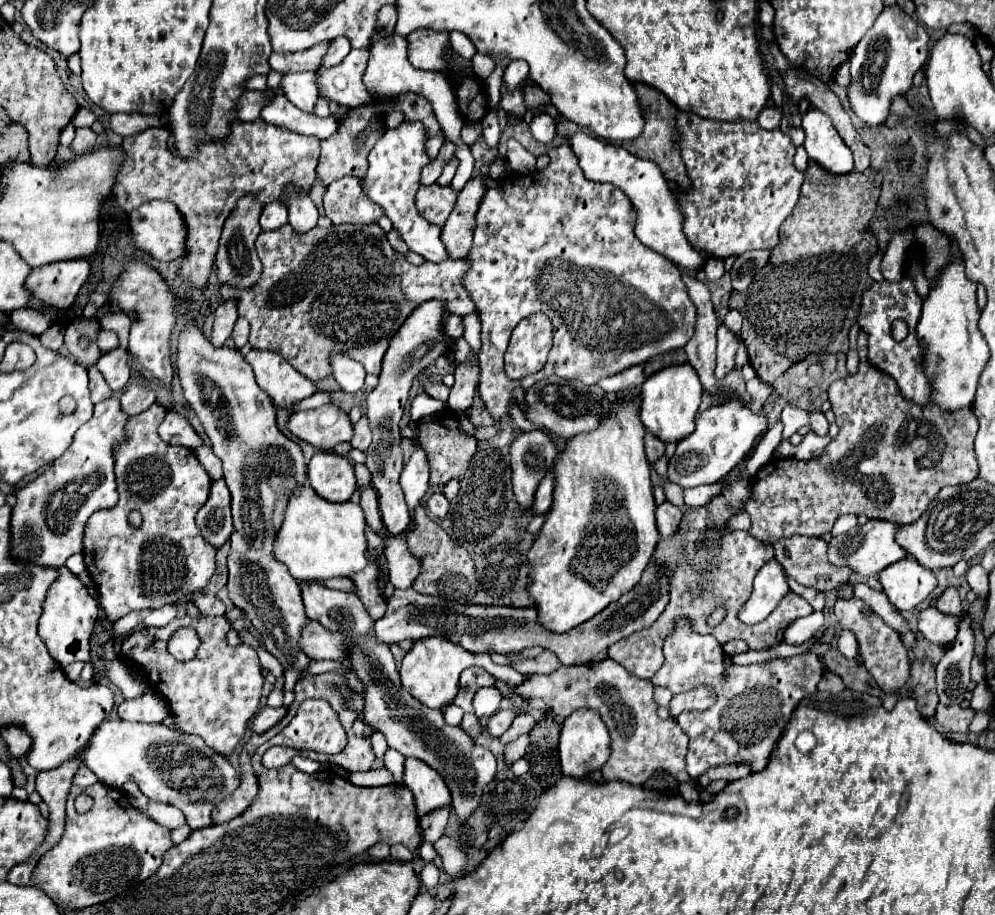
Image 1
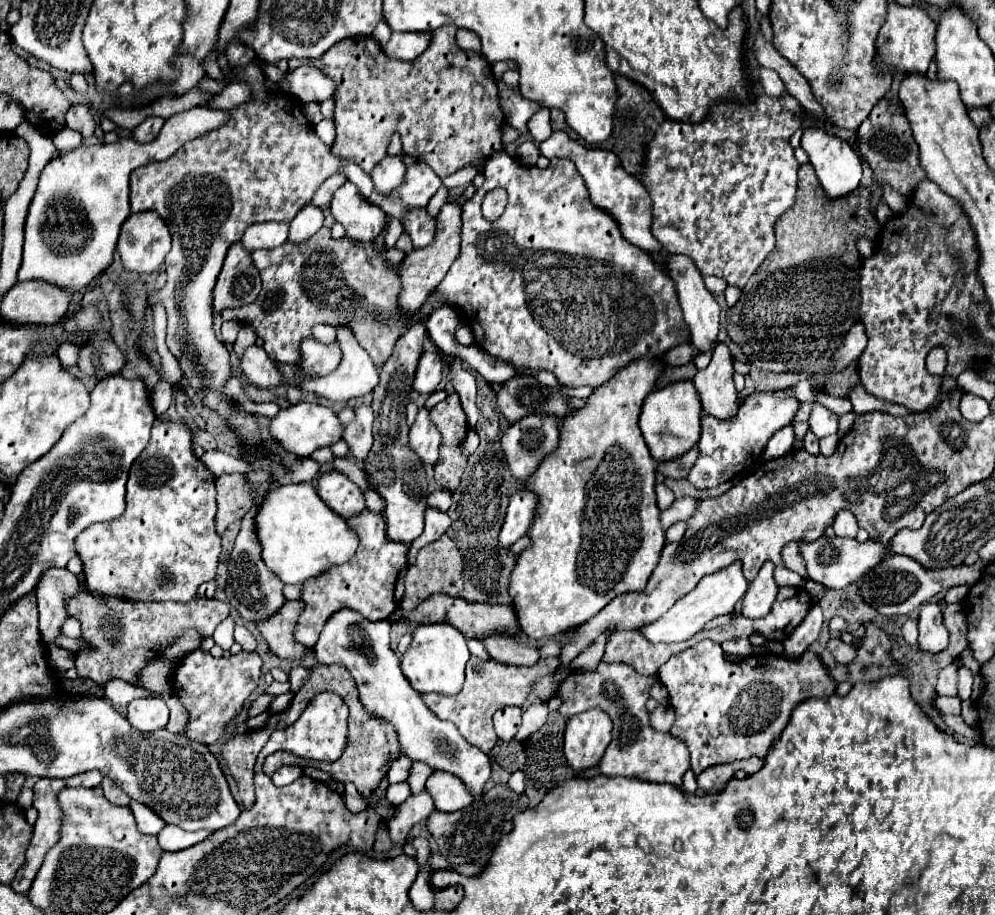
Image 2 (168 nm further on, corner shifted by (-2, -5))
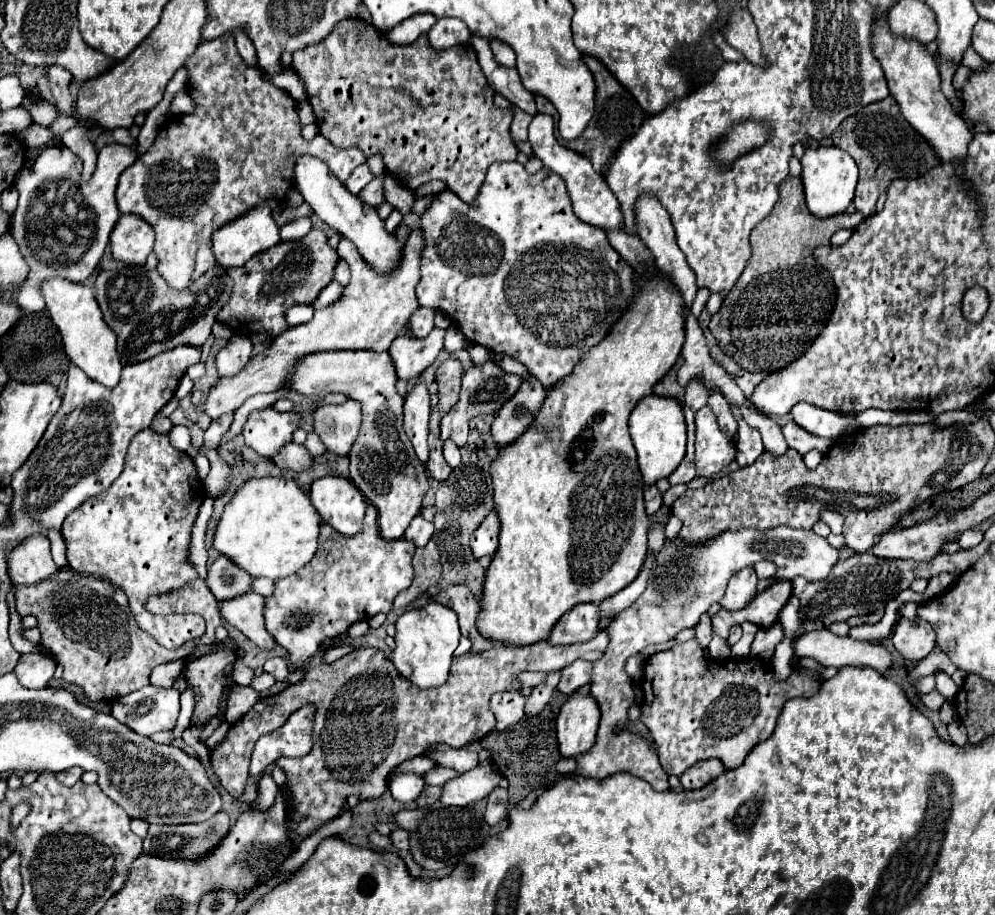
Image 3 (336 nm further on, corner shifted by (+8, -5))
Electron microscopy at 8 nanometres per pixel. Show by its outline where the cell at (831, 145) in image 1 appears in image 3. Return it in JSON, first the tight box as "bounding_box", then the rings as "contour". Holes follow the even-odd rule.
{"bounding_box":[803,145,857,217],"contour":[[[821,145],[817,149],[807,147],[803,157],[803,187],[807,197],[807,207],[817,217],[831,217],[847,209],[847,205],[853,201],[853,191],[857,185],[857,163],[839,147],[833,145]]]}

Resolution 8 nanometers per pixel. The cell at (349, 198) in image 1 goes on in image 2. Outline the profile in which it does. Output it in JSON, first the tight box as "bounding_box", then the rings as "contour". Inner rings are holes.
{"bounding_box":[331,181,385,243],"contour":[[[349,181],[333,193],[331,213],[345,227],[347,237],[359,243],[373,243],[385,221],[385,213],[375,203],[369,203]]]}

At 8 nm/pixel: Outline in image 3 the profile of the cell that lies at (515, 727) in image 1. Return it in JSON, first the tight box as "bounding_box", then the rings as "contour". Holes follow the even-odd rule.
{"bounding_box":[525,671,561,717],"contour":[[[555,671],[555,673],[549,673],[547,681],[537,685],[535,689],[529,691],[529,697],[527,697],[527,703],[525,703],[525,717],[535,717],[539,715],[539,711],[543,711],[543,707],[549,703],[553,691],[557,689],[557,683],[559,683],[559,677],[561,673]]]}

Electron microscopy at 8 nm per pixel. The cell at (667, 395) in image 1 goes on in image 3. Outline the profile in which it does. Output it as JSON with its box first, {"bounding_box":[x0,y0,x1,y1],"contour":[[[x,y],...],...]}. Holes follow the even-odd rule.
{"bounding_box":[629,395,687,485],"contour":[[[659,395],[643,397],[629,417],[629,433],[637,449],[643,481],[647,485],[653,485],[657,479],[669,477],[685,455],[687,427],[685,427],[683,407],[673,397],[659,397]]]}

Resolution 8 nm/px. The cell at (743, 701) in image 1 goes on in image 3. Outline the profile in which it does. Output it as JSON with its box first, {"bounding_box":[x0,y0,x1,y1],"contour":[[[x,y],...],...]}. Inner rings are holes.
{"bounding_box":[641,639,821,775],"contour":[[[697,639],[685,641],[683,645],[675,645],[673,649],[651,655],[645,661],[643,675],[643,715],[641,723],[649,729],[663,769],[669,775],[683,775],[689,767],[703,759],[721,759],[727,769],[739,767],[749,751],[765,741],[773,729],[775,721],[787,699],[793,697],[811,697],[821,689],[821,681],[813,677],[809,671],[791,671],[785,681],[779,681],[773,669],[767,669],[755,657],[743,657],[737,661],[713,661],[705,655],[705,649],[697,643]]]}

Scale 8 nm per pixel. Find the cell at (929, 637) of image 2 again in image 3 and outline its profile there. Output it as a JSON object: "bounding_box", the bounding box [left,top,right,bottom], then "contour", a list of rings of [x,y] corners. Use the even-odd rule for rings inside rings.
{"bounding_box":[893,619,935,661],"contour":[[[899,619],[899,623],[893,629],[893,645],[907,661],[921,661],[935,649],[935,631],[933,627],[923,619]]]}

